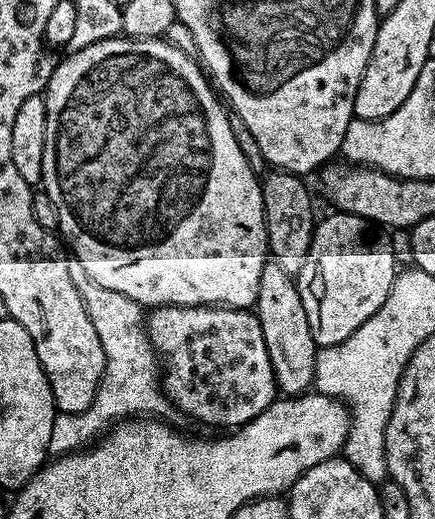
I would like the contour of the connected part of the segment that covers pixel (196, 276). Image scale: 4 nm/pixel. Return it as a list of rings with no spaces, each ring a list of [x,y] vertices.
[[[123,34],[111,36],[102,42],[94,42],[94,46],[68,52],[65,60],[53,67],[48,86],[42,93],[46,102],[46,150],[42,153],[40,179],[42,191],[48,195],[56,211],[59,235],[66,244],[68,239],[67,247],[71,255],[82,262],[82,270],[86,270],[86,274],[90,274],[98,286],[106,286],[106,290],[118,290],[118,294],[134,298],[134,302],[141,306],[215,304],[222,308],[251,309],[258,298],[258,278],[262,278],[264,265],[270,260],[262,202],[264,189],[258,176],[256,180],[252,173],[252,164],[232,129],[233,121],[225,105],[218,99],[203,67],[191,55],[188,57],[182,49],[166,41],[164,38]]]

